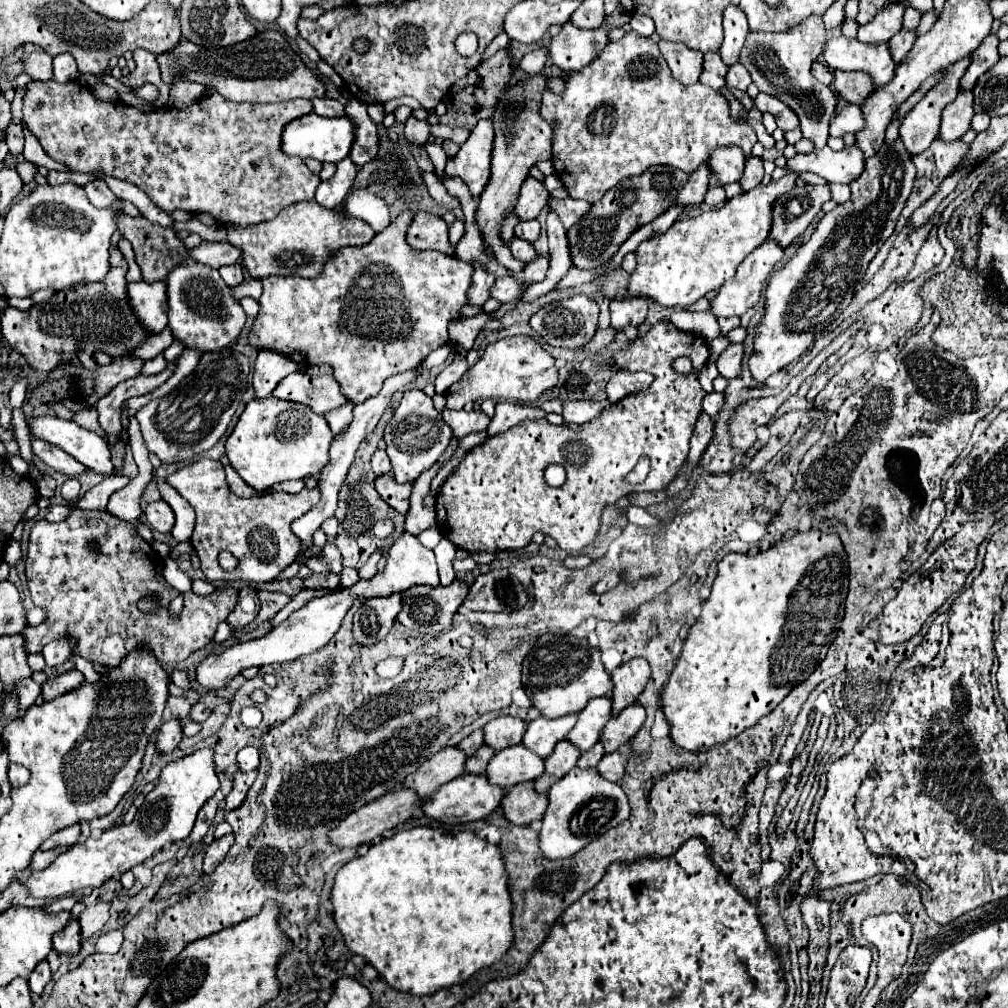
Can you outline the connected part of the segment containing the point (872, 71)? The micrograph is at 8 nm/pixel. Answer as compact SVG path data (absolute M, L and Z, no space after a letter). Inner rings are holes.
M843 35L831 37L825 43L825 65L839 71L863 71L873 81L873 91L885 87L895 75L897 63L889 43L861 43Z

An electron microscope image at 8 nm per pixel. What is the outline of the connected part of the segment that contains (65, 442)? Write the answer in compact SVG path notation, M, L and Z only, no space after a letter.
M35 417L29 423L29 429L43 441L63 449L87 469L93 469L101 475L109 475L113 471L109 459L109 447L103 437L97 433L79 427L73 421L65 421L59 417Z

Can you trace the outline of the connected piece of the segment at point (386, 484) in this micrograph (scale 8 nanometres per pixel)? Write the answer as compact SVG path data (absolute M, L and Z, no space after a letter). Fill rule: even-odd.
M379 475L375 479L375 489L397 513L405 515L409 511L409 497L413 491L413 483L397 483L391 475Z

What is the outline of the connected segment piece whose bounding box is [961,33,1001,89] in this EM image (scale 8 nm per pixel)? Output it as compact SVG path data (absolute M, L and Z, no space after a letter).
M989 33L989 35L983 39L981 47L977 47L977 51L973 51L973 55L971 55L971 65L969 65L967 73L965 73L963 79L961 79L961 89L973 89L977 77L983 75L985 71L989 71L989 69L997 63L997 59L1001 57L999 51L997 51L997 47L999 47L997 35L995 35L995 33Z

